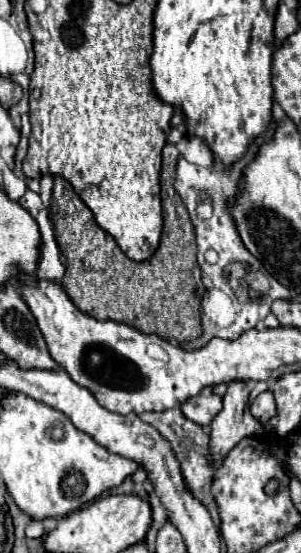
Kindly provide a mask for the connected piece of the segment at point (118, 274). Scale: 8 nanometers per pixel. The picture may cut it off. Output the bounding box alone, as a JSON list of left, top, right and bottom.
[51,144,205,342]

